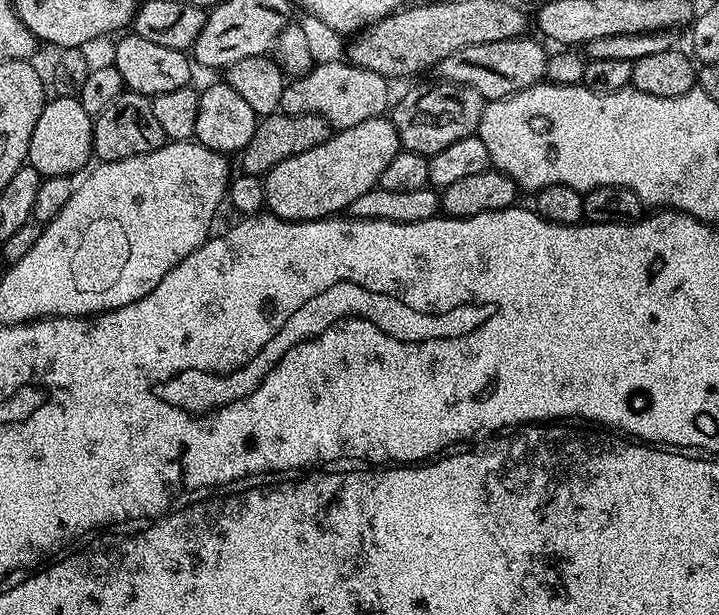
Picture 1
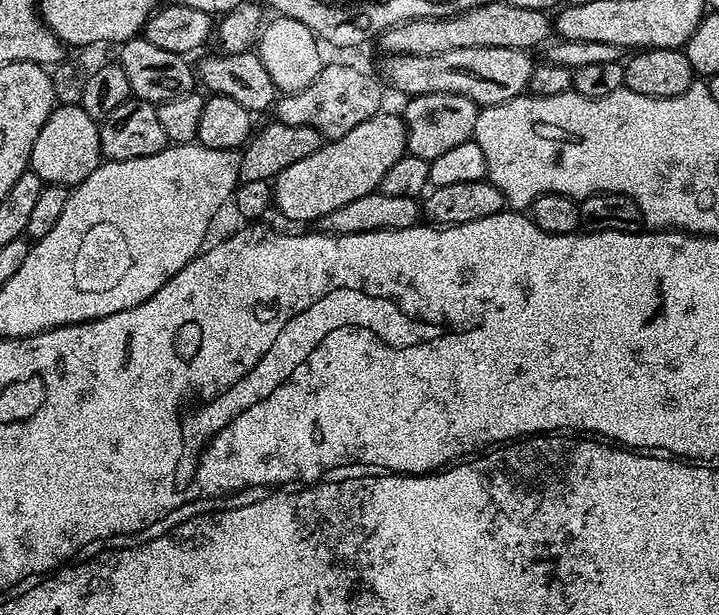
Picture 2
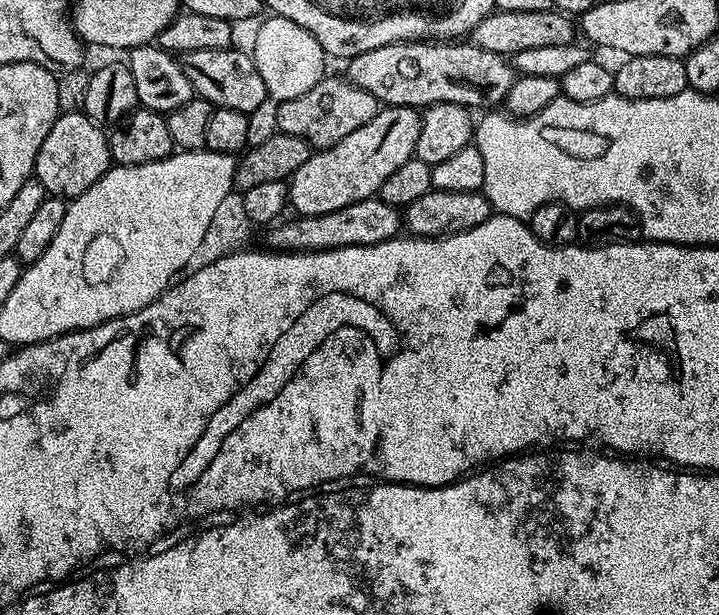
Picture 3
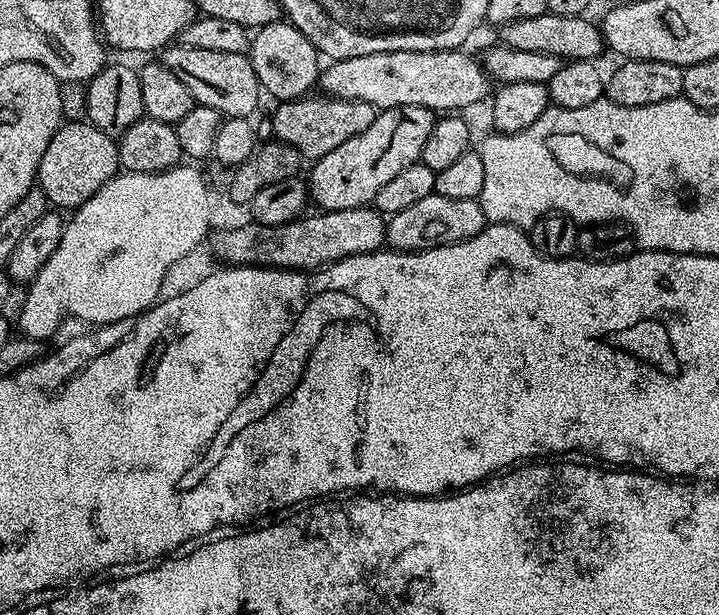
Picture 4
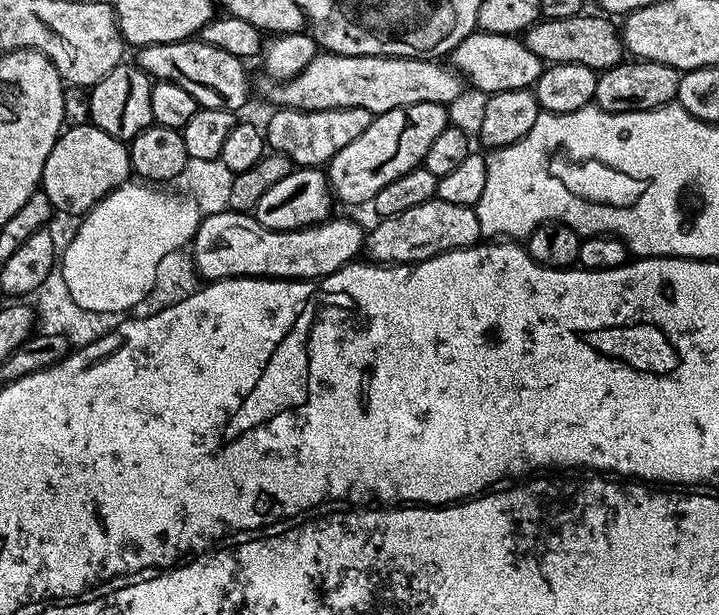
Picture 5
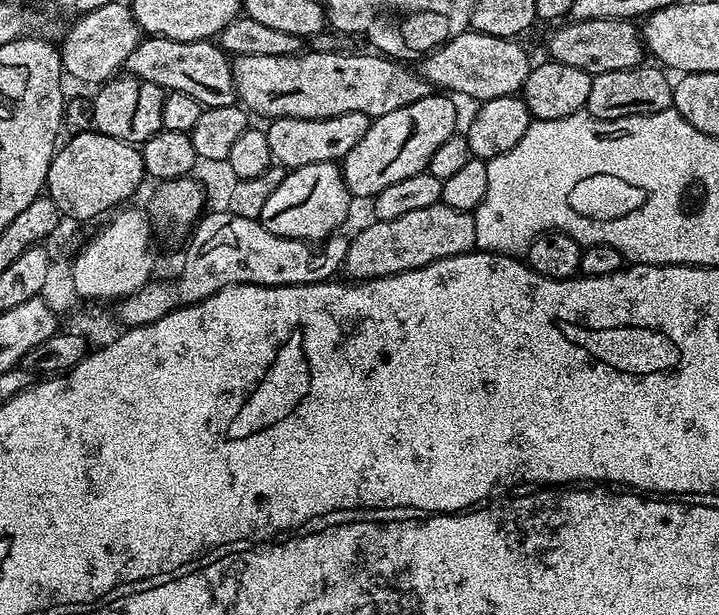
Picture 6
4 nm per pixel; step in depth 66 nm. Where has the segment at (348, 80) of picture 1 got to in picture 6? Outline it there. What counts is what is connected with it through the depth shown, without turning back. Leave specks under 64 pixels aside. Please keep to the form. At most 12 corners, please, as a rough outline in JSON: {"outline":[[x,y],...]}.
{"outline":[[373,117],[278,118],[267,125],[279,167],[340,162]]}

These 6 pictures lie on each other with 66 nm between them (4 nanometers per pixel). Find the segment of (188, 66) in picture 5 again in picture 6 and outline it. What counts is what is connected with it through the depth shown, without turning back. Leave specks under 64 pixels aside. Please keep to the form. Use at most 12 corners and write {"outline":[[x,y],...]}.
{"outline":[[148,36],[126,72],[205,108],[237,103],[212,40]]}

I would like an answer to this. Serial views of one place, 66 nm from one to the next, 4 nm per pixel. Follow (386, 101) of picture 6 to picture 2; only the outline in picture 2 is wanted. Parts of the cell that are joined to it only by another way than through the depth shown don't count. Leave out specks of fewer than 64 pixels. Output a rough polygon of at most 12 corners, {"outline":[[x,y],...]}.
{"outline":[[523,48],[389,55],[383,79],[408,98],[462,94],[489,108],[525,95]]}

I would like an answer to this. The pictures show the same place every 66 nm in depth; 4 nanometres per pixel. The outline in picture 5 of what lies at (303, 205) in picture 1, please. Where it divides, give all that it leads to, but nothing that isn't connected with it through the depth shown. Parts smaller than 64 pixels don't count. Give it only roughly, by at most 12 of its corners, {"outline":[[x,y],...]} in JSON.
{"outline":[[449,109],[373,115],[326,165],[337,201],[367,205],[421,167]]}

